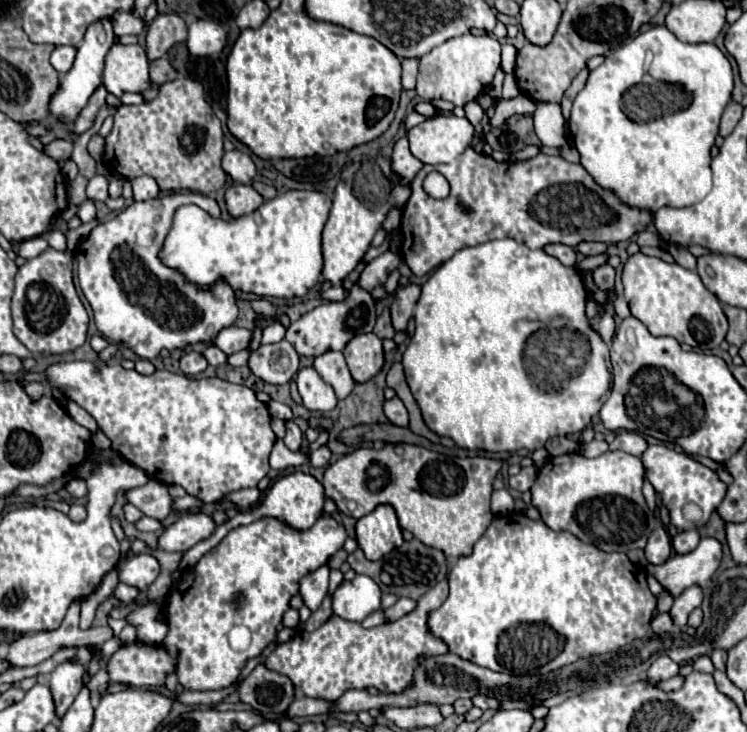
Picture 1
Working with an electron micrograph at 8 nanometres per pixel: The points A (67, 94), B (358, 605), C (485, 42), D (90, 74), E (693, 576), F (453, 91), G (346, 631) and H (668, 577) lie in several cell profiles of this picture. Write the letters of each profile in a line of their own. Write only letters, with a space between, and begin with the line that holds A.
A D
B
C F
E H
G

